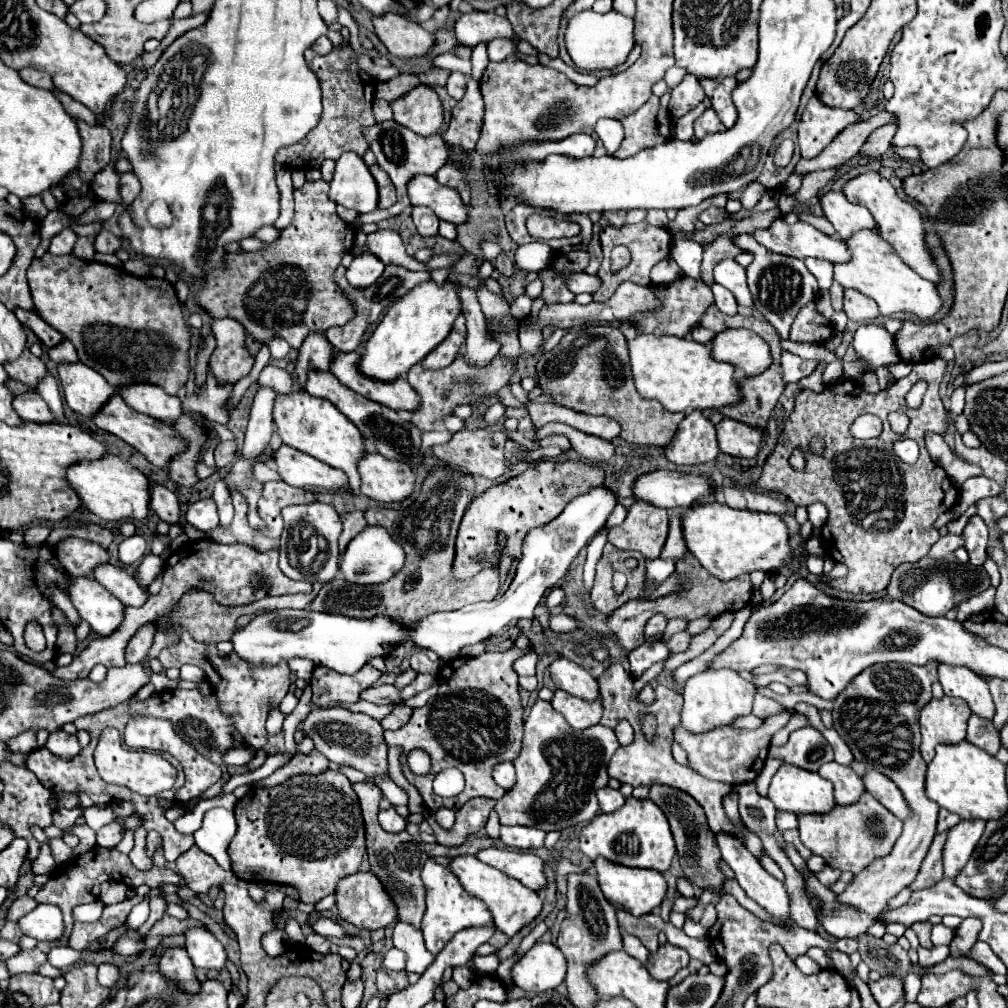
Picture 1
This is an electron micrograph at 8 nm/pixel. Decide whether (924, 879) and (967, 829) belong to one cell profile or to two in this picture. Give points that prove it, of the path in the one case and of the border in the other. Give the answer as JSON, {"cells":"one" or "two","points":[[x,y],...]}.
{"cells":"two","points":[[943,877],[943,860],[941,859],[941,853],[943,853],[945,841],[948,837],[947,832]]}

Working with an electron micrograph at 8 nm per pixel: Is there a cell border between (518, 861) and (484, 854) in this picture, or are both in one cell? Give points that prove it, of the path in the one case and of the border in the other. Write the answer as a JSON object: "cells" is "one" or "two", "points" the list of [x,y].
{"cells":"one","points":[[502,856]]}

